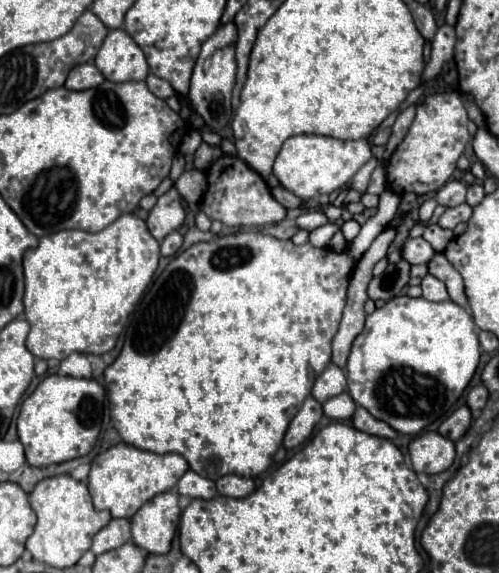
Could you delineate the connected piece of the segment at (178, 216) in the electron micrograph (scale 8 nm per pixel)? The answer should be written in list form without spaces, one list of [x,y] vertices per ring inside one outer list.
[[[172,187],[168,193],[164,193],[158,203],[152,207],[152,211],[146,217],[146,225],[150,235],[156,241],[162,241],[168,233],[178,229],[184,221],[184,209],[180,207],[180,195],[175,187]]]

